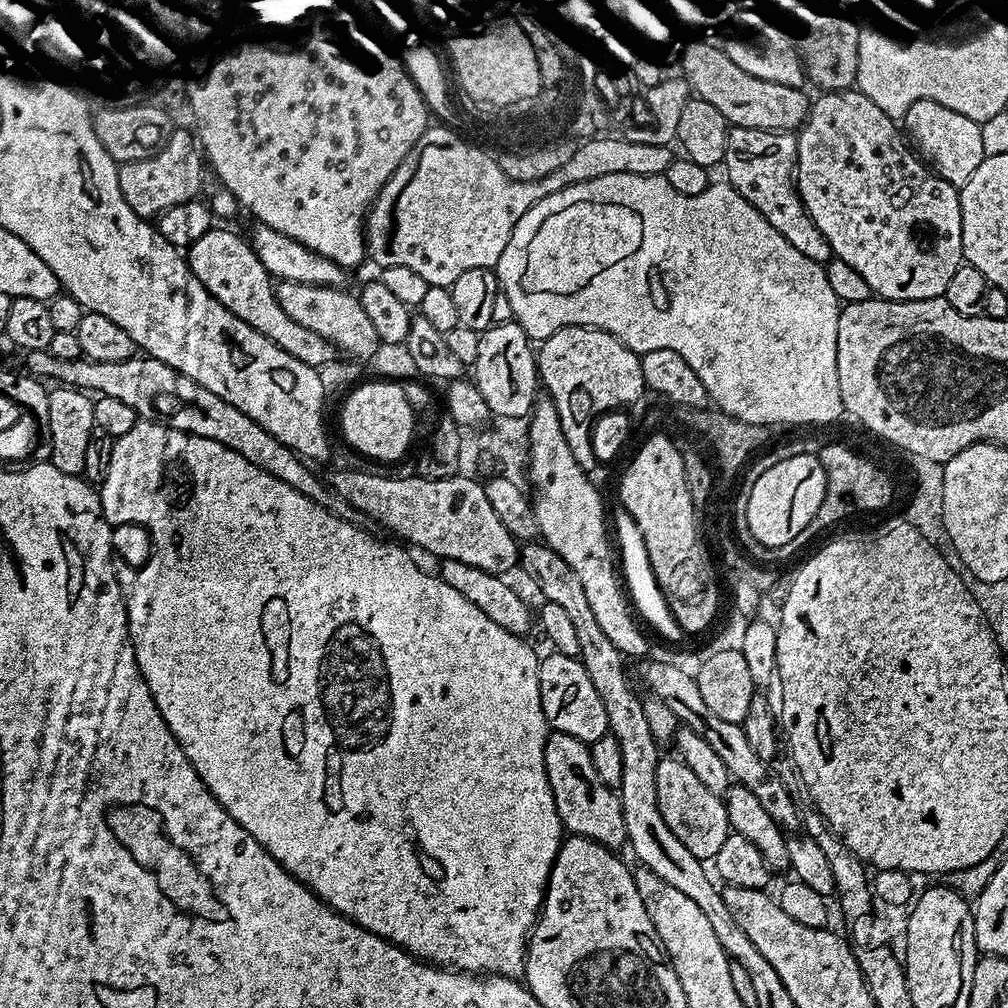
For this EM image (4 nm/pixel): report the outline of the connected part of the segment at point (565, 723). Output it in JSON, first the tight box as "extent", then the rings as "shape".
{"extent":[538,650,609,746],"shape":[[[555,650],[549,651],[549,653],[548,657],[545,655],[541,659],[540,669],[538,670],[540,701],[544,711],[544,719],[547,720],[549,729],[562,734],[570,734],[584,744],[591,746],[598,738],[609,735],[606,706],[602,702],[598,690],[594,688],[594,682],[590,682],[590,674],[586,674],[586,666],[580,659],[575,656],[567,656]]]}

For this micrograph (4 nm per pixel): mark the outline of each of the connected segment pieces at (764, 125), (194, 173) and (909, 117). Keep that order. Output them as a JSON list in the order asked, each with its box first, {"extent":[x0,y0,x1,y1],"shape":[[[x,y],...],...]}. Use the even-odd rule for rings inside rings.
[{"extent":[680,44,810,132],"shape":[[[692,44],[684,52],[680,60],[680,68],[683,79],[687,80],[688,87],[699,99],[710,102],[722,118],[728,120],[729,125],[738,128],[757,128],[767,132],[789,132],[799,129],[808,119],[810,111],[810,100],[803,96],[800,88],[782,86],[776,82],[762,82],[762,78],[754,78],[746,74],[739,66],[734,66],[730,58],[724,52],[723,47],[711,48],[708,44]]]},{"extent":[118,128,202,218],"shape":[[[184,128],[177,132],[175,129],[159,152],[152,153],[144,160],[130,160],[119,165],[118,186],[122,190],[122,198],[126,198],[130,210],[134,210],[136,216],[159,218],[172,207],[190,203],[200,196],[202,152],[194,143],[193,133],[189,129],[188,132]]]},{"extent":[902,100,984,190],"shape":[[[918,100],[914,102],[908,113],[902,118],[902,124],[906,132],[906,127],[908,127],[907,135],[911,137],[914,144],[914,139],[916,139],[915,147],[918,152],[918,147],[920,147],[919,155],[927,161],[931,171],[958,190],[963,188],[966,182],[970,182],[974,170],[978,170],[978,166],[984,161],[980,124],[934,101]]]}]

